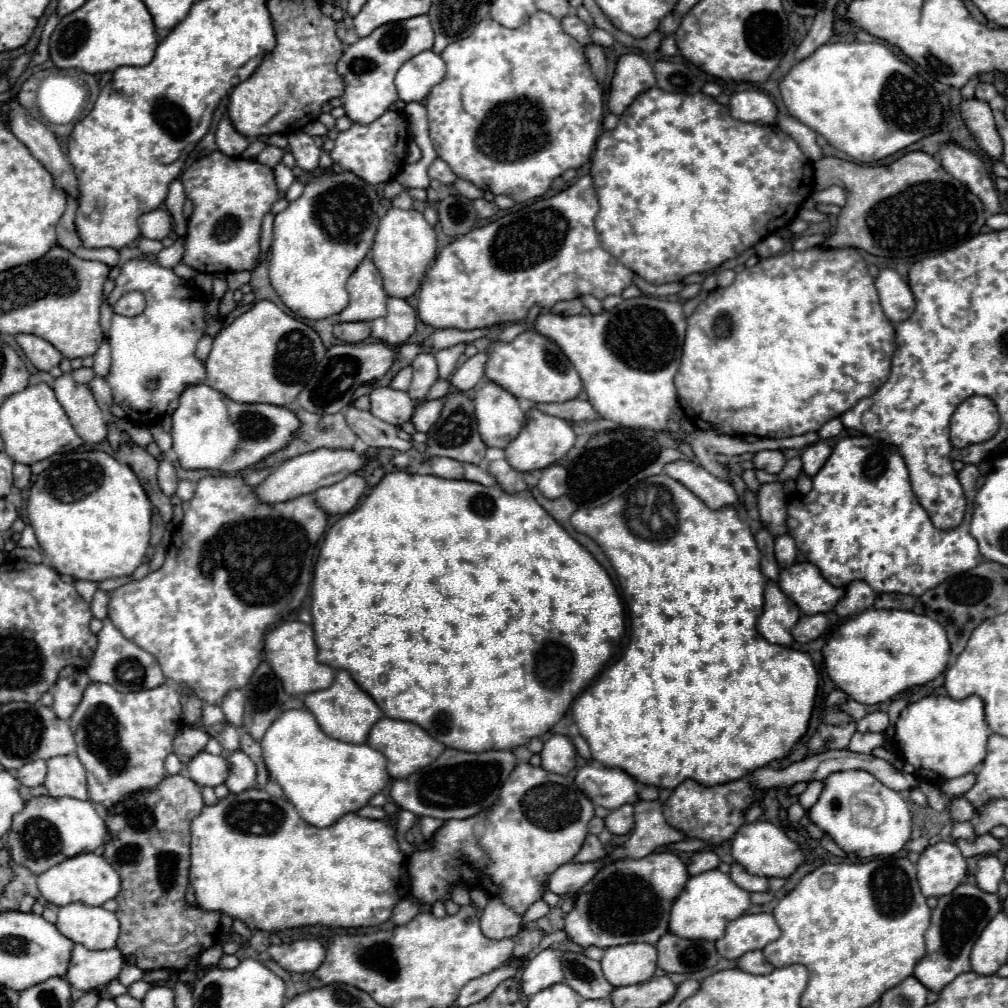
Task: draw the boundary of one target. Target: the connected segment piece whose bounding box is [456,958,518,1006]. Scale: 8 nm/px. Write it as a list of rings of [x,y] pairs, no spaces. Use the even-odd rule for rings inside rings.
[[[514,958],[508,960],[508,962],[504,962],[500,968],[492,970],[490,974],[484,974],[484,976],[480,976],[480,978],[468,982],[468,984],[462,988],[462,992],[460,992],[458,1000],[456,1000],[456,1006],[476,1004],[476,1002],[480,1002],[482,998],[486,998],[500,982],[504,982],[504,980],[508,980],[508,978],[514,978],[514,976],[518,974],[518,968],[512,966],[512,962],[514,962]]]

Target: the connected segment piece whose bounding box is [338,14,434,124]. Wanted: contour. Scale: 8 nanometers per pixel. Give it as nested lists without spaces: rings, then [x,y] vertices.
[[[414,16],[408,20],[384,24],[376,28],[370,36],[360,38],[356,44],[348,46],[338,60],[338,74],[344,82],[344,110],[352,122],[370,124],[380,118],[390,104],[396,102],[396,86],[394,76],[398,68],[410,60],[412,56],[430,50],[434,44],[434,32],[428,16]]]

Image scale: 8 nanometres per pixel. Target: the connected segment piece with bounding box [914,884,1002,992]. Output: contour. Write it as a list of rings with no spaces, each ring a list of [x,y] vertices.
[[[960,884],[950,894],[938,898],[938,906],[932,910],[932,922],[926,932],[926,956],[916,964],[914,976],[934,992],[940,992],[956,976],[970,970],[970,950],[988,926],[988,922],[1002,910],[998,894],[988,894],[972,884]]]

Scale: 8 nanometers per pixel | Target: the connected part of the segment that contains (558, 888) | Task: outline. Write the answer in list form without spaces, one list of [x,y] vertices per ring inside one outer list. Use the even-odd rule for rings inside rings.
[[[592,862],[592,864],[564,864],[556,872],[552,872],[546,880],[546,890],[564,896],[564,894],[578,894],[588,880],[602,868],[602,862]]]

